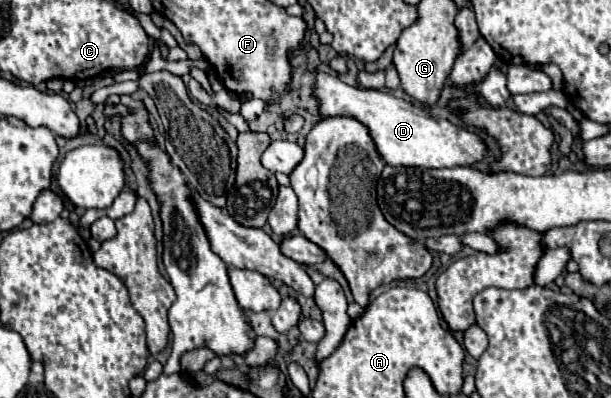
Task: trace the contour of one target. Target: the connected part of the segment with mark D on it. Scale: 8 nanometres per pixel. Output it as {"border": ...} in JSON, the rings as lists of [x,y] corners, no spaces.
{"border":[[[315,72],[315,96],[321,104],[321,116],[353,116],[359,122],[363,122],[377,144],[379,156],[389,166],[471,166],[485,160],[489,154],[489,148],[479,134],[455,126],[449,120],[433,116],[427,110],[417,108],[411,102],[405,102],[391,94],[383,94],[379,90],[353,88],[341,82],[337,76]]]}

